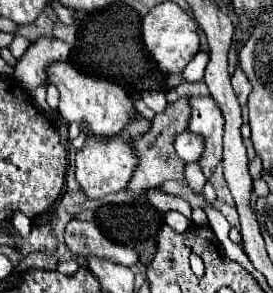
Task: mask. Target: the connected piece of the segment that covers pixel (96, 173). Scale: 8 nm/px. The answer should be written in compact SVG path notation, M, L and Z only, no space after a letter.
M141 117L139 121L133 121L127 127L127 131L123 131L125 135L117 135L109 143L101 143L101 141L97 141L97 139L91 137L87 141L87 145L81 151L77 151L77 157L75 157L75 165L77 165L75 177L77 177L81 189L85 191L85 195L89 199L101 199L101 197L107 197L111 193L119 193L119 191L123 191L127 187L127 183L131 179L131 173L133 173L133 169L137 165L137 159L135 159L135 153L131 151L131 147L127 147L129 143L127 143L125 137L141 135L149 127L151 127L151 121L147 121L147 119Z

